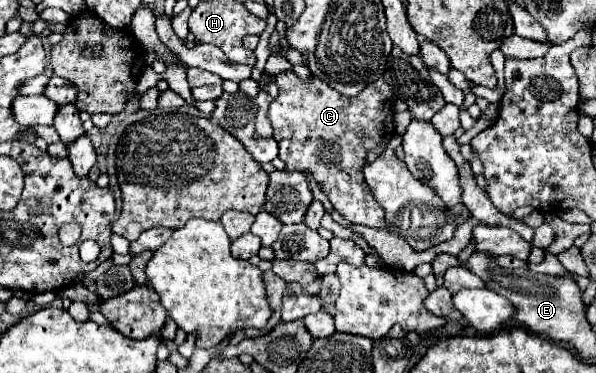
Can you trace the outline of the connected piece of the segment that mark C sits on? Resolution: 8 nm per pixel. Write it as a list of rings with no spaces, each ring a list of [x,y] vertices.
[[[279,72],[275,80],[279,88],[279,96],[269,106],[269,120],[273,126],[273,138],[279,144],[279,158],[287,164],[287,170],[309,170],[321,190],[331,200],[333,208],[351,224],[363,224],[371,228],[387,228],[383,208],[373,198],[365,178],[363,178],[363,166],[375,162],[383,150],[387,148],[389,140],[395,136],[393,126],[393,92],[389,84],[379,78],[377,82],[369,84],[359,96],[343,96],[335,92],[331,86],[327,86],[323,80],[301,80],[295,76],[295,72]]]

